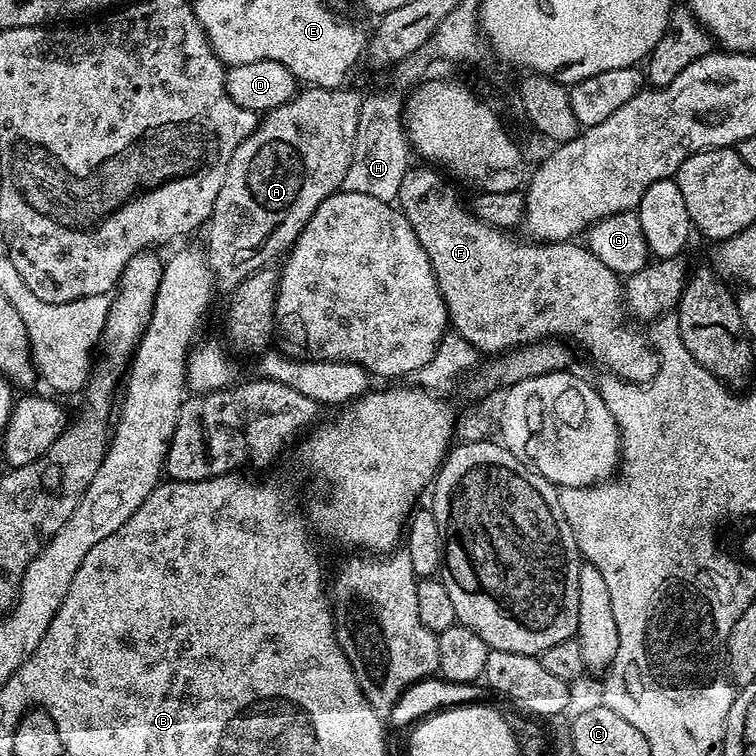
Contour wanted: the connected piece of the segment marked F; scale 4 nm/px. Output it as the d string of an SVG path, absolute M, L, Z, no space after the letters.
M416 166L409 167L406 178L402 178L402 190L398 190L398 194L396 195L398 207L404 213L406 222L410 222L410 226L414 226L414 234L418 234L418 242L422 242L422 250L426 250L426 258L430 258L430 266L432 267L434 278L438 282L438 290L446 302L449 325L451 325L458 335L466 338L466 342L470 342L470 346L477 353L496 352L492 354L503 354L511 349L521 348L524 344L533 344L535 340L563 338L573 345L581 344L588 351L589 358L594 363L601 364L604 367L603 371L605 373L618 376L622 380L627 380L629 384L646 384L660 373L660 353L656 351L650 340L648 344L647 338L635 328L635 326L637 327L635 323L632 323L632 325L624 321L624 316L626 317L626 305L624 303L622 280L614 270L610 270L610 266L606 266L606 262L594 258L591 250L580 242L560 240L556 244L546 244L543 242L533 242L528 238L519 240L516 234L513 234L511 231L495 228L486 222L482 222L466 207L465 201L464 204L460 201L459 194L447 184L449 181L435 167L420 167L424 168L416 168Z

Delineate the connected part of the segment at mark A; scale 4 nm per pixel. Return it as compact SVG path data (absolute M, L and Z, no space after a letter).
M351 86L343 88L305 87L303 90L297 91L296 96L290 98L290 102L270 110L257 123L256 129L250 134L250 138L243 140L238 146L238 150L234 150L234 158L230 158L230 166L226 170L226 182L222 182L222 190L218 190L218 198L212 207L212 214L206 221L206 229L208 228L206 255L217 289L225 288L225 290L231 290L235 288L236 285L244 281L250 274L254 274L259 268L269 267L276 255L279 257L281 254L287 253L288 249L296 243L297 236L306 226L308 219L314 214L314 210L318 210L318 206L326 197L333 196L336 192L341 191L346 178L346 170L350 170L350 162L352 161L352 151L354 150L356 131L358 130L358 118L360 117L361 99L361 93L356 93Z

